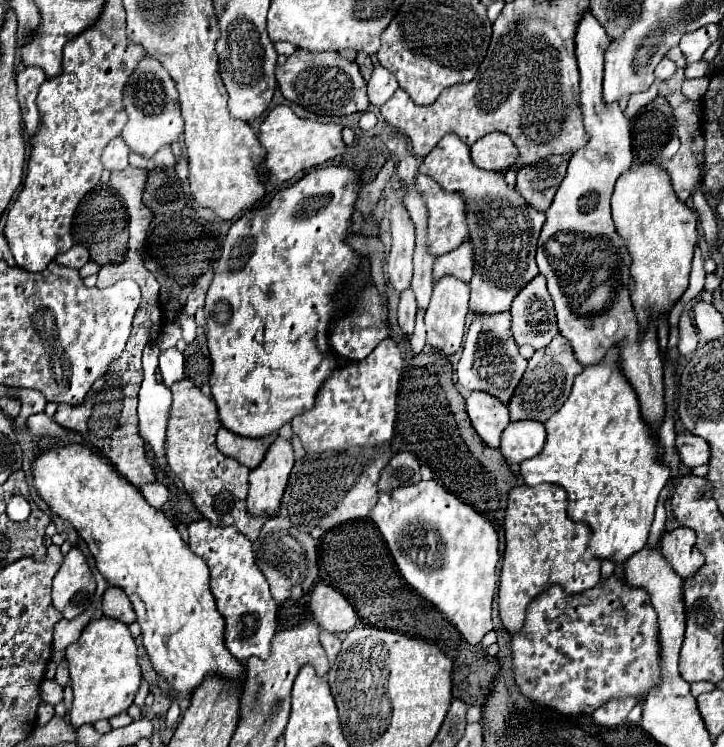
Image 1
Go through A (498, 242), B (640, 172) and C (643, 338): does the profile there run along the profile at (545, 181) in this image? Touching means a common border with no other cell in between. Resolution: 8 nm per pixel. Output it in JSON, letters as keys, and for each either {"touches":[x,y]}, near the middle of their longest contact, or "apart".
{"A":{"touches":[526,202]},"B":"apart","C":{"touches":[559,183]}}

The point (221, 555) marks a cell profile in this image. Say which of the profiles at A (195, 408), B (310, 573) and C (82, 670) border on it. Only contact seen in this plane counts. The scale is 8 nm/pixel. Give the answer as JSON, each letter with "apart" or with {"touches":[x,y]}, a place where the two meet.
{"A":{"touches":[226,526]},"B":{"touches":[263,574]},"C":"apart"}

